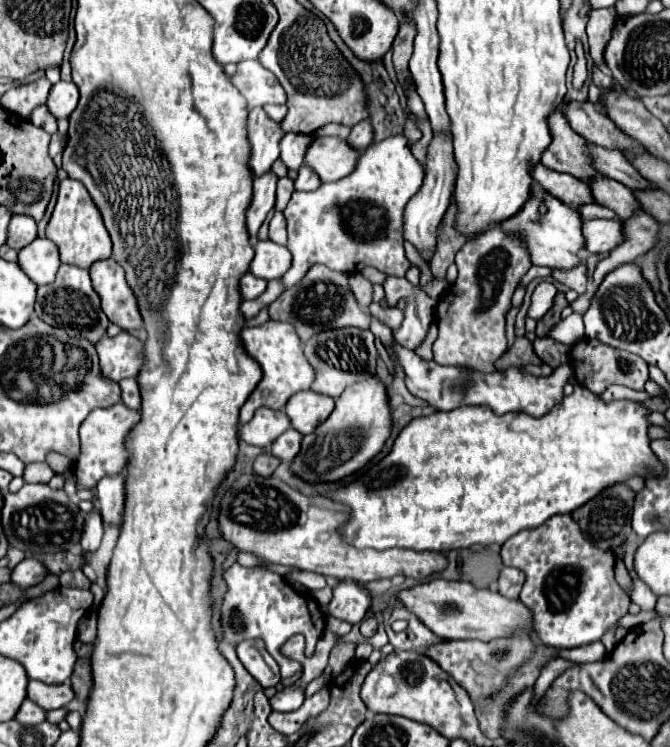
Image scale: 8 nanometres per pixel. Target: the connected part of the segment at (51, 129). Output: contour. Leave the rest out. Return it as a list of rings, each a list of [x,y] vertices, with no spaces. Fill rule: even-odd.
[[[41,105],[41,107],[37,107],[35,111],[31,111],[29,121],[31,121],[33,125],[45,129],[49,135],[53,135],[53,133],[57,131],[57,121],[55,121],[55,117],[49,113],[47,105]]]

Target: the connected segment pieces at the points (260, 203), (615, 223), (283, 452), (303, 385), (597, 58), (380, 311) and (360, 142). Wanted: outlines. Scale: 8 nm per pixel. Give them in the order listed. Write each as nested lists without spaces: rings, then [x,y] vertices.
[[[267,171],[253,181],[253,201],[247,211],[247,229],[251,235],[251,243],[257,243],[257,231],[275,205],[275,185],[277,175],[273,171]]]
[[[593,219],[583,223],[585,245],[589,253],[609,253],[625,241],[623,221],[619,219]]]
[[[289,427],[283,435],[279,435],[279,437],[273,441],[271,453],[273,453],[277,459],[281,459],[281,461],[293,461],[293,457],[299,453],[301,439],[303,439],[303,435],[301,435],[299,431],[295,431],[293,427]]]
[[[269,319],[267,323],[257,325],[257,327],[245,327],[241,331],[241,341],[243,341],[245,351],[251,357],[255,357],[255,361],[263,369],[263,379],[259,381],[257,389],[249,395],[249,399],[241,407],[241,423],[247,423],[253,417],[255,409],[259,407],[283,409],[291,395],[311,387],[315,379],[315,371],[313,367],[309,367],[309,361],[303,355],[303,345],[297,339],[297,333],[293,331],[293,327],[289,327],[289,323]]]
[[[615,7],[607,9],[595,9],[589,13],[589,23],[587,23],[587,35],[589,35],[589,55],[597,67],[605,63],[603,51],[611,39],[613,23],[617,19]]]
[[[371,303],[369,307],[371,315],[381,321],[383,325],[387,325],[391,331],[397,331],[397,327],[401,327],[401,321],[403,321],[403,305],[397,305],[397,307],[381,307],[379,303]]]
[[[365,119],[353,127],[353,131],[349,135],[349,143],[359,151],[365,151],[373,143],[373,125],[369,119]]]

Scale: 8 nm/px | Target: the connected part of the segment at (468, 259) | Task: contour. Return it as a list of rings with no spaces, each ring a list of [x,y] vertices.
[[[491,227],[457,251],[455,265],[459,277],[435,309],[439,337],[433,343],[433,359],[439,365],[493,373],[495,361],[507,349],[505,311],[511,307],[511,295],[519,279],[531,267],[527,243],[521,235],[509,235],[499,227]]]

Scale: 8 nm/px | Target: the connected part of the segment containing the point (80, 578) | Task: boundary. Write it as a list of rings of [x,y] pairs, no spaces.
[[[67,571],[67,573],[63,573],[61,577],[59,577],[59,581],[61,581],[61,585],[63,587],[75,587],[75,589],[89,589],[91,587],[91,583],[89,583],[89,579],[83,575],[83,571]]]

